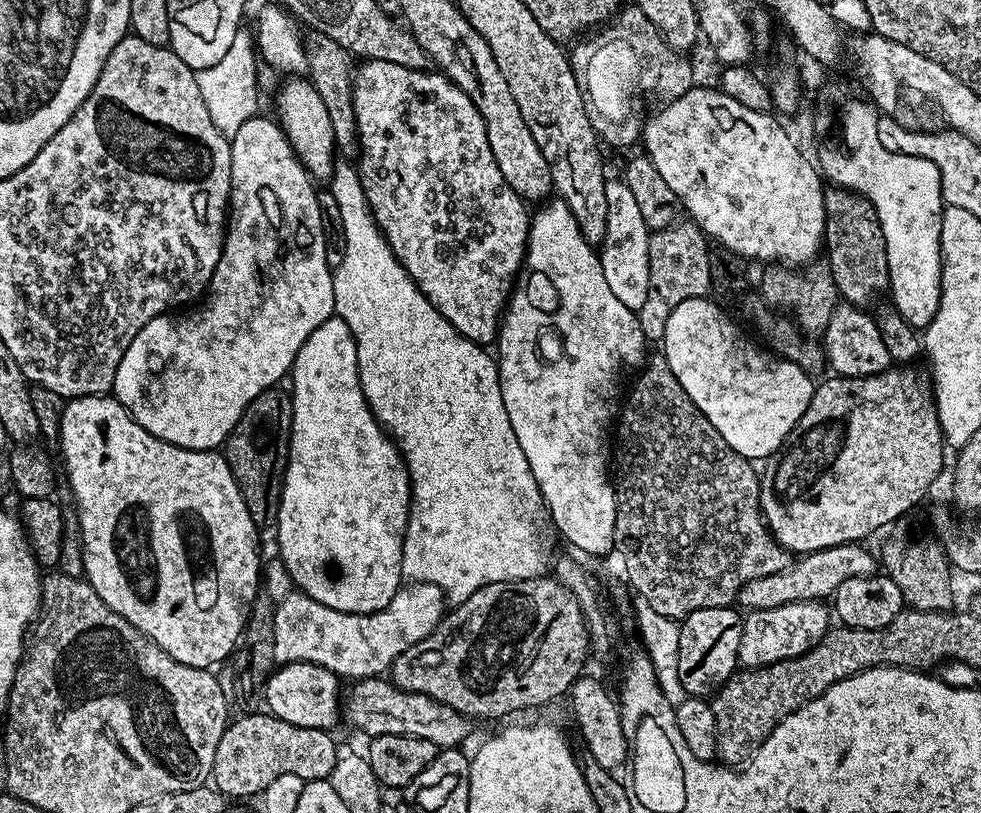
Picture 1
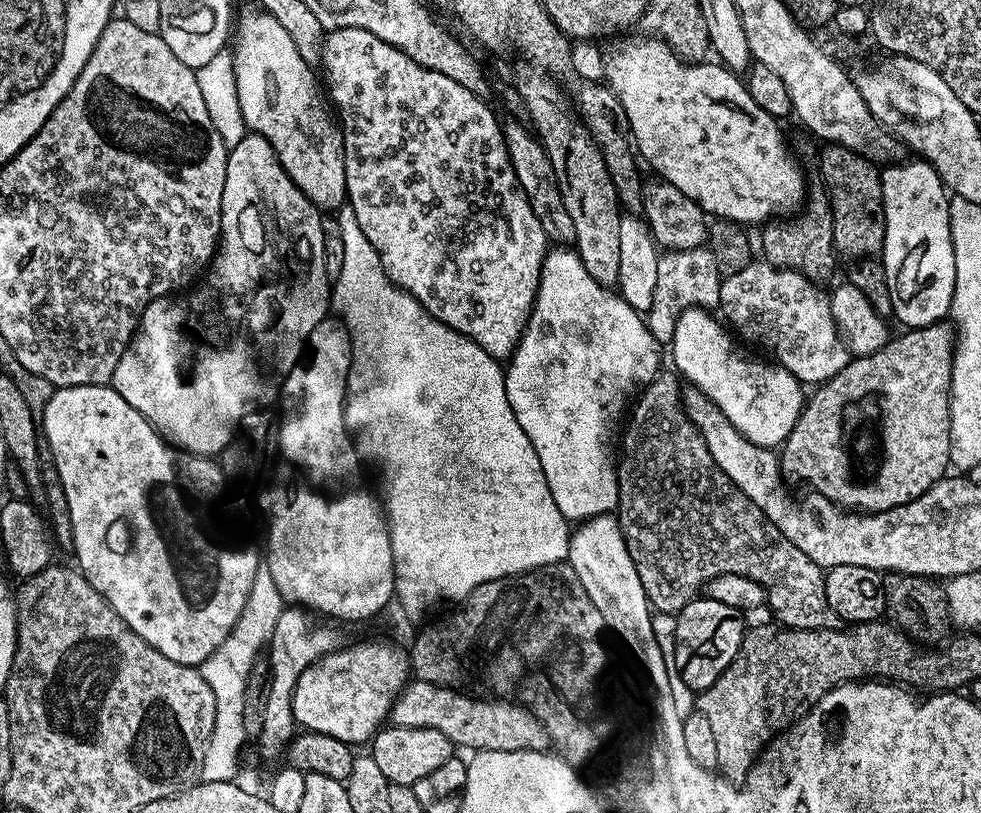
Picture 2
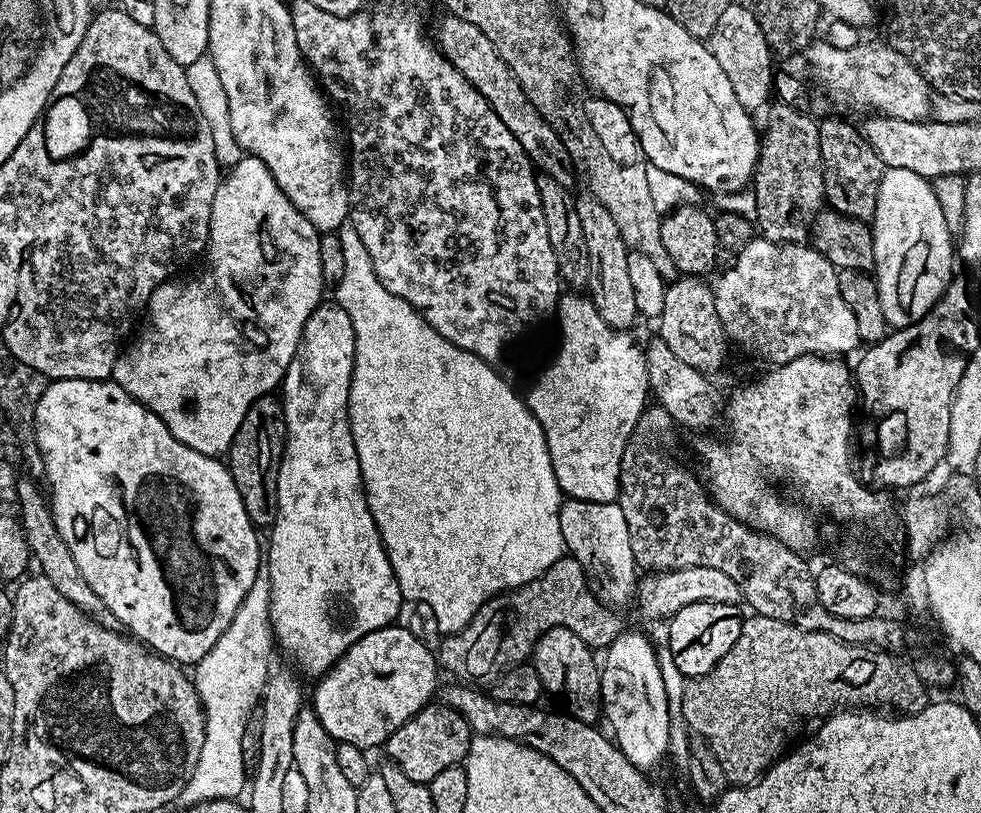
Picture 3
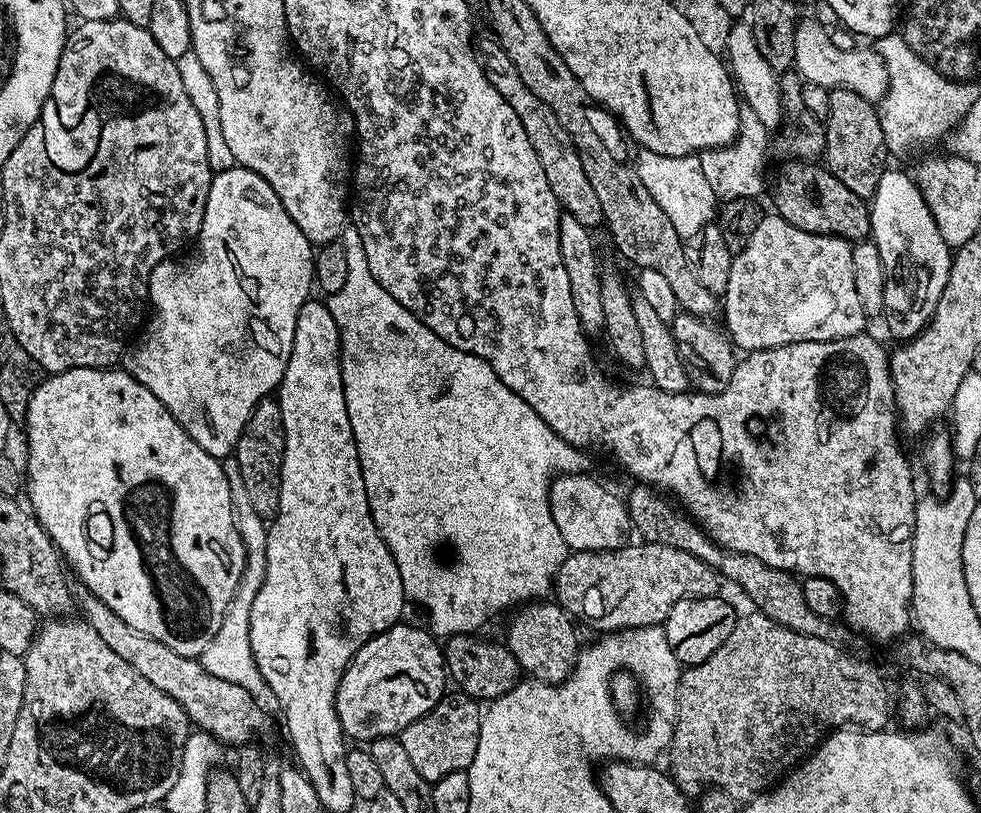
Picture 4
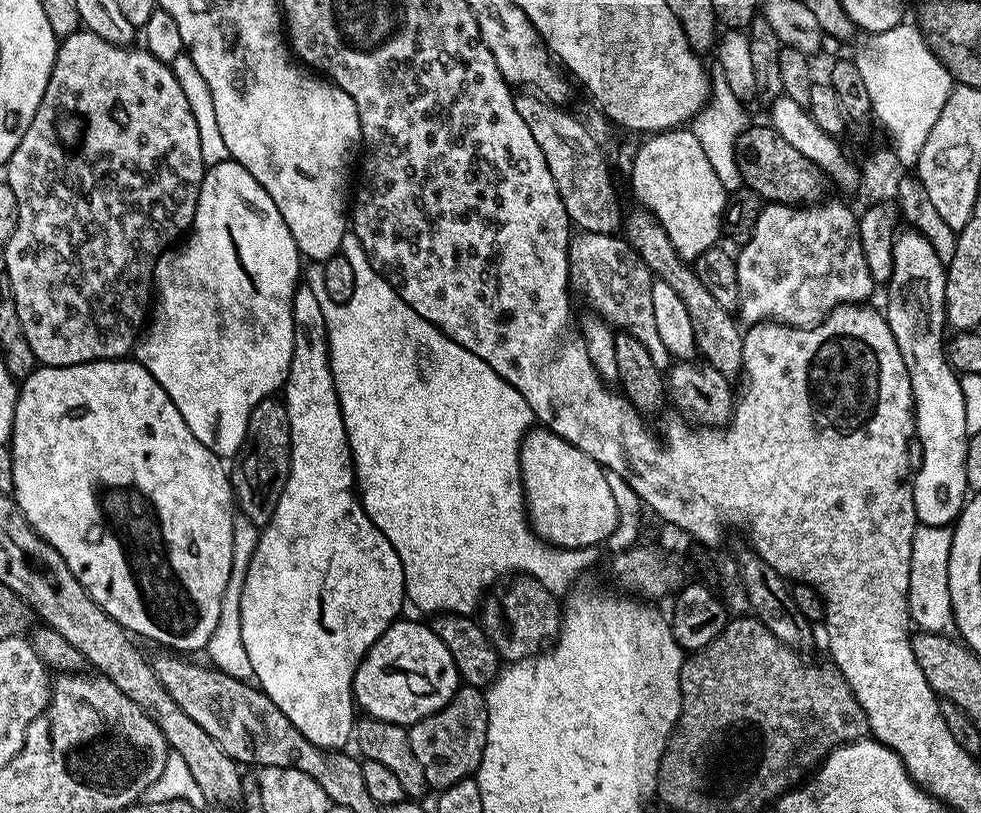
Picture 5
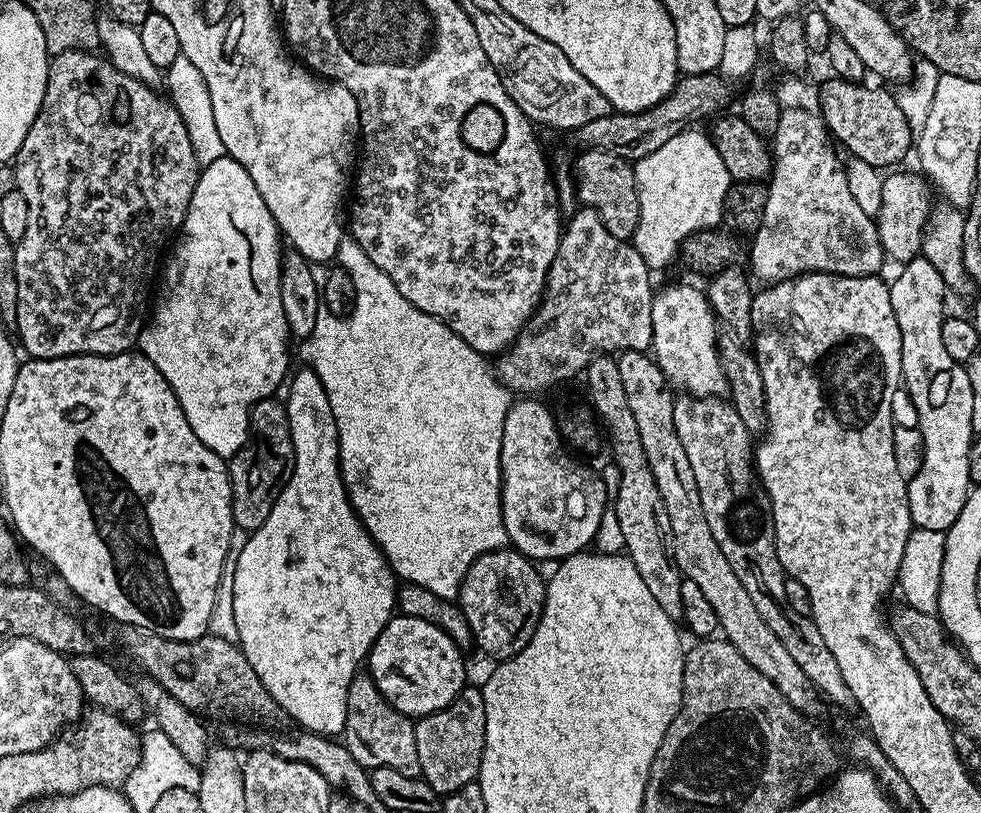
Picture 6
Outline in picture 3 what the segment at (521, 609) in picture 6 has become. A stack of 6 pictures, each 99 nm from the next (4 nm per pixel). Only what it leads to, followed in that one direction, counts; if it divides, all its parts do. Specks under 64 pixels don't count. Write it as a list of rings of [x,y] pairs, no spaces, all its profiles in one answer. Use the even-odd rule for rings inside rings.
[[[551,628],[538,638],[532,648],[530,663],[536,668],[538,678],[542,682],[547,695],[557,696],[563,707],[577,720],[592,724],[597,712],[601,711],[600,702],[600,668],[592,661],[593,649],[589,648],[574,630],[565,628]],[[568,707],[568,708],[567,708]]]

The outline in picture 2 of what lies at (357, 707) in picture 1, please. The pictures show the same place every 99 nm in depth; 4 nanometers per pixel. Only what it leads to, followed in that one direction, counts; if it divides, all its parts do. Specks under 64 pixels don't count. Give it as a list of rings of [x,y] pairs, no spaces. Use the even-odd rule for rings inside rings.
[[[413,679],[404,685],[404,689],[396,696],[392,703],[390,713],[391,723],[395,726],[406,726],[407,728],[429,728],[439,730],[450,738],[450,742],[457,749],[472,748],[473,753],[477,752],[543,752],[547,753],[550,748],[550,741],[546,730],[542,730],[542,722],[530,714],[523,704],[513,702],[508,698],[477,698],[467,696],[464,692],[455,692],[453,688],[443,688],[434,682]]]

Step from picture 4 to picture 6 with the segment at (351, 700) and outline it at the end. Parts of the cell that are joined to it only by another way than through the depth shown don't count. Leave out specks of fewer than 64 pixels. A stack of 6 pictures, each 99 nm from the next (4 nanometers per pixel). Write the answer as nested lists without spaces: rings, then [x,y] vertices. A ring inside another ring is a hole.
[[[393,615],[392,621],[378,634],[366,657],[366,672],[404,716],[419,718],[446,707],[466,687],[465,653],[438,626],[422,618]]]

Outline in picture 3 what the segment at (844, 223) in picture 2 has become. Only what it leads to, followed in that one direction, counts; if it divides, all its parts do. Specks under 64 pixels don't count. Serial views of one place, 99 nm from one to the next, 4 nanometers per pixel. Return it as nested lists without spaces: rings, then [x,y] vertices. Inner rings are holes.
[[[832,116],[829,120],[821,119],[820,145],[822,146],[822,166],[824,167],[824,195],[831,209],[841,212],[855,220],[870,222],[878,206],[878,186],[882,186],[885,174],[882,158],[870,146],[863,131],[848,120],[839,120]]]

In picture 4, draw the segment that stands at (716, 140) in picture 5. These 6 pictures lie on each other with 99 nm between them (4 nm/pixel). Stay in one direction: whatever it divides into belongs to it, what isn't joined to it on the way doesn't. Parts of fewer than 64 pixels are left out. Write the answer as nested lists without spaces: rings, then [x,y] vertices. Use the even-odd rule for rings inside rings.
[[[746,103],[739,108],[739,130],[734,144],[722,148],[703,149],[699,153],[704,175],[719,201],[733,200],[734,198],[759,197],[766,180],[762,172],[767,150],[770,150],[770,132],[759,121],[754,110]],[[769,138],[769,140],[768,140]]]

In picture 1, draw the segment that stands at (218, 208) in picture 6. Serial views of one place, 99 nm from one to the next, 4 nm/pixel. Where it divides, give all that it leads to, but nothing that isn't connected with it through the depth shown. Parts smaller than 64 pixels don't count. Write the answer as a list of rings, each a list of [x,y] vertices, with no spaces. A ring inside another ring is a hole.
[[[257,114],[250,122],[246,122],[246,126],[242,126],[242,130],[238,130],[238,134],[230,137],[230,143],[232,145],[230,211],[226,216],[224,252],[212,275],[210,295],[199,305],[201,308],[197,312],[190,313],[189,316],[180,316],[177,320],[172,314],[150,318],[150,322],[146,322],[146,326],[142,326],[142,330],[138,330],[138,334],[134,334],[134,342],[130,342],[130,346],[126,346],[126,354],[122,354],[122,362],[118,362],[118,370],[114,374],[111,391],[111,395],[115,396],[116,401],[136,419],[138,426],[142,426],[147,432],[154,434],[154,438],[165,440],[179,448],[189,448],[199,452],[216,450],[223,445],[234,430],[234,426],[242,418],[246,406],[250,406],[250,402],[254,402],[254,398],[258,398],[258,394],[262,394],[268,388],[277,387],[281,383],[280,379],[283,376],[285,379],[291,373],[292,363],[296,360],[298,350],[302,350],[306,338],[310,338],[310,334],[314,334],[314,330],[318,330],[318,326],[322,326],[322,322],[331,318],[336,310],[334,286],[332,285],[333,269],[329,268],[326,262],[326,242],[322,234],[322,218],[316,197],[317,189],[309,177],[307,168],[297,158],[296,151],[290,146],[286,134],[280,129],[279,123],[275,119],[267,120],[263,114]]]

